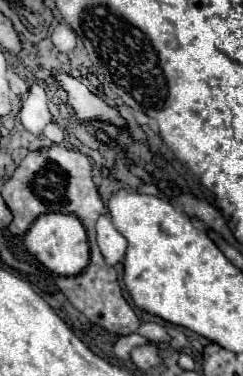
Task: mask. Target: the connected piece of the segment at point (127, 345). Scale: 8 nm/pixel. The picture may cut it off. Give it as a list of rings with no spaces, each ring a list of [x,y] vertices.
[[[132,333],[132,335],[126,335],[126,337],[120,337],[116,343],[114,343],[114,353],[118,359],[128,359],[130,357],[130,351],[138,345],[146,345],[148,339],[144,339],[142,335],[138,333]]]

